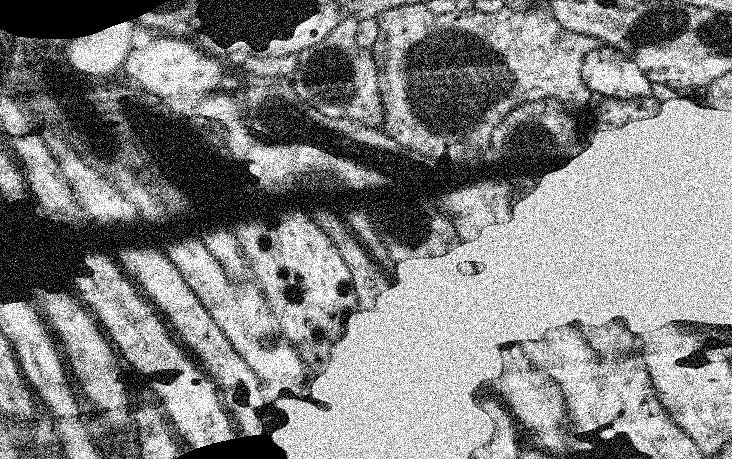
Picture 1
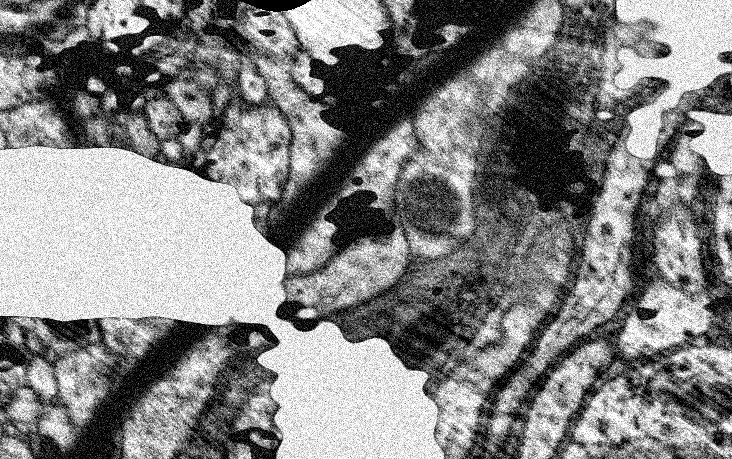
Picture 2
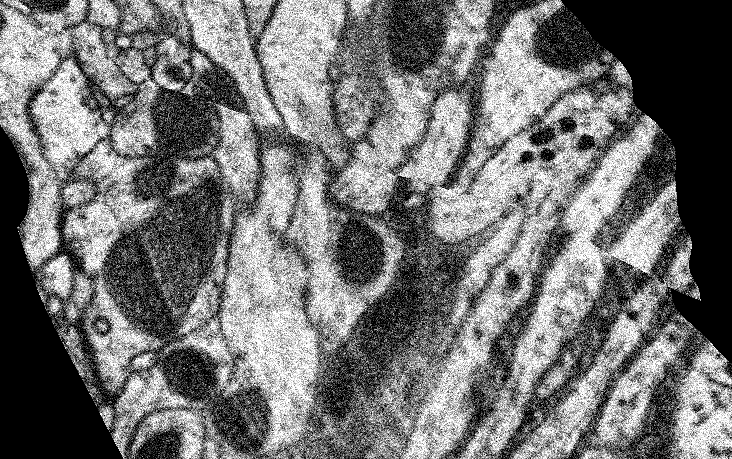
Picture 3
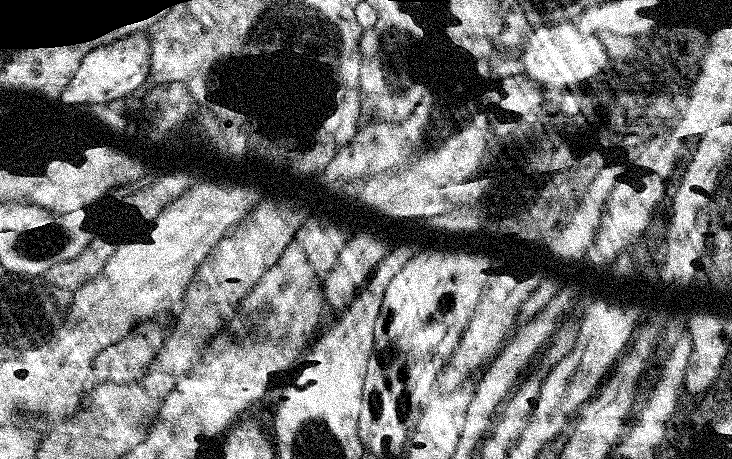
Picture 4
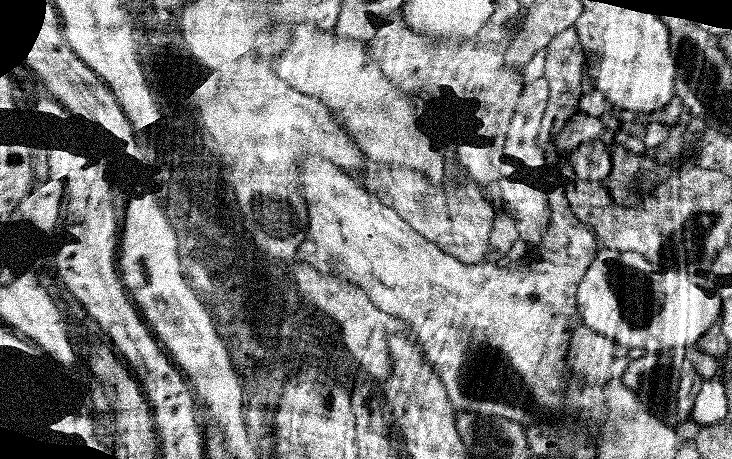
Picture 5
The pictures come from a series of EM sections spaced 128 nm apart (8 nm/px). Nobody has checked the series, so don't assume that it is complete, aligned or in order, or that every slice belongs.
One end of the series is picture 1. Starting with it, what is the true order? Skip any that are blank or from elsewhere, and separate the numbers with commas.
1, 4, 3, 5, 2

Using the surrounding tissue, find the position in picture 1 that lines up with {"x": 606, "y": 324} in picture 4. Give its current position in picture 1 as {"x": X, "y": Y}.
{"x": 138, "y": 325}

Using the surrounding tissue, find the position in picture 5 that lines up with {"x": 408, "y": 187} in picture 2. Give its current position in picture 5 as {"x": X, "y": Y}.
{"x": 288, "y": 207}

